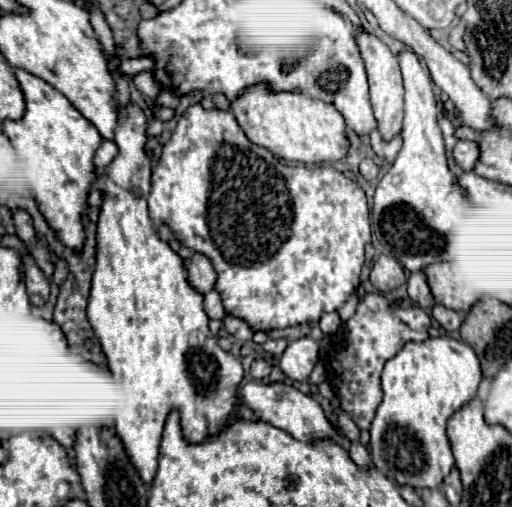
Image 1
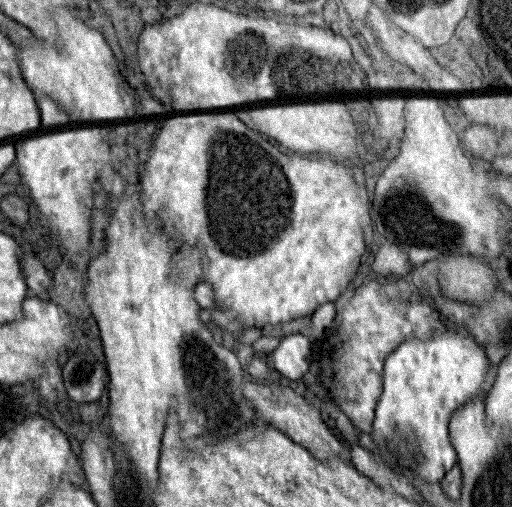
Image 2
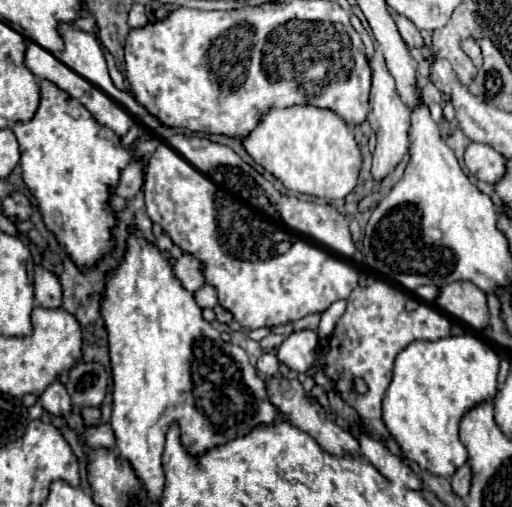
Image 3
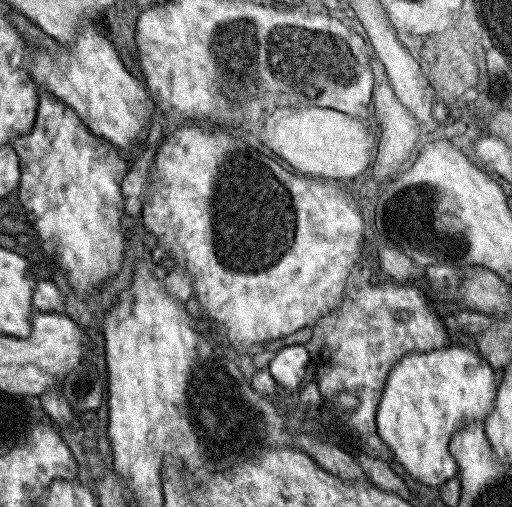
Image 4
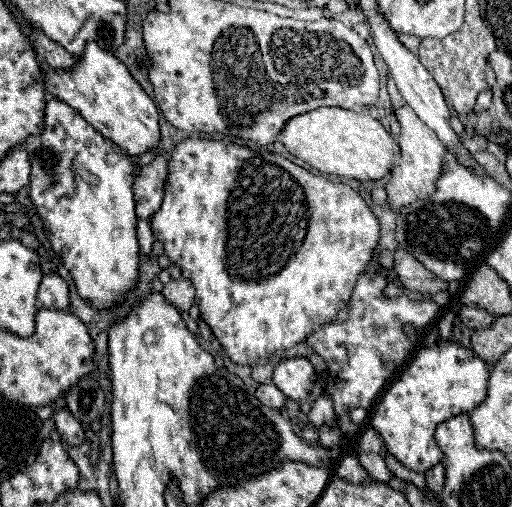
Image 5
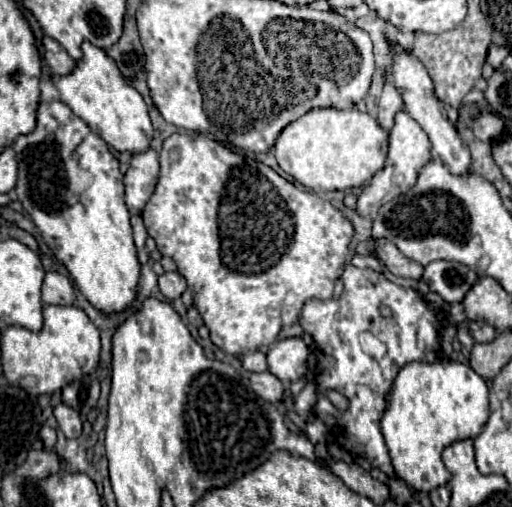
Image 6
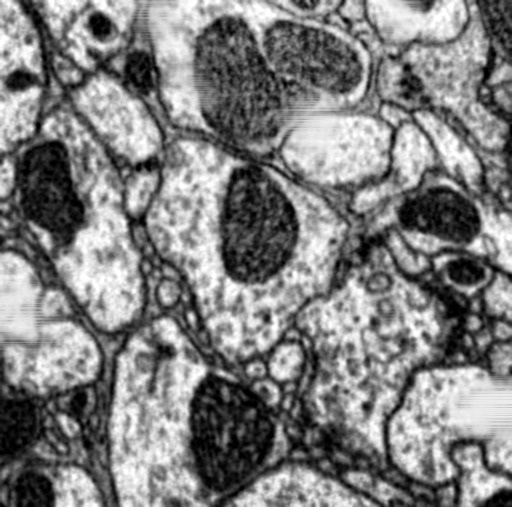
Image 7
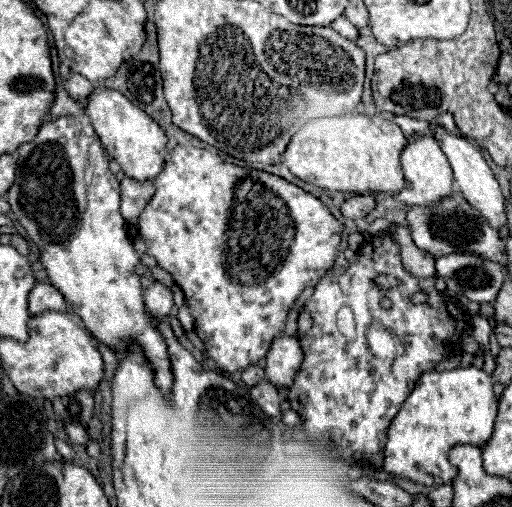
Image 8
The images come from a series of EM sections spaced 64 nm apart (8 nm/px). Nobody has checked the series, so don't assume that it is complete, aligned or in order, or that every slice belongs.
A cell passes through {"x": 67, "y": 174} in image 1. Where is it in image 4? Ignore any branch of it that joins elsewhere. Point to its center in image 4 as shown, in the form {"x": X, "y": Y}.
{"x": 71, "y": 181}

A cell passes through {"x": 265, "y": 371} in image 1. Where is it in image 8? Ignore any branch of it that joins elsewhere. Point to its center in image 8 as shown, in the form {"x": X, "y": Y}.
{"x": 266, "y": 394}

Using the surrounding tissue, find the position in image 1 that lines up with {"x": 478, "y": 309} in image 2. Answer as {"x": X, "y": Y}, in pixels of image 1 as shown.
{"x": 474, "y": 318}

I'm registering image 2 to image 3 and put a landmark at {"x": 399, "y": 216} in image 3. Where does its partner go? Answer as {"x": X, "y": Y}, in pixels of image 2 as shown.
{"x": 405, "y": 186}

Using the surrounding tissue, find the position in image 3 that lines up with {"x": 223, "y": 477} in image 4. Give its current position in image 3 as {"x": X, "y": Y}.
{"x": 227, "y": 463}

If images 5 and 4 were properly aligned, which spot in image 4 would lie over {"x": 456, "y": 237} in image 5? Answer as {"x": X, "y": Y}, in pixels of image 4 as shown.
{"x": 429, "y": 218}

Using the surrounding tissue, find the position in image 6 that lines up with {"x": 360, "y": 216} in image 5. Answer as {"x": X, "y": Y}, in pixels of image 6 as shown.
{"x": 341, "y": 220}

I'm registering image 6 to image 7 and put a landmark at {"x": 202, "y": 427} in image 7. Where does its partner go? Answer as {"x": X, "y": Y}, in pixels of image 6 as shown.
{"x": 194, "y": 423}

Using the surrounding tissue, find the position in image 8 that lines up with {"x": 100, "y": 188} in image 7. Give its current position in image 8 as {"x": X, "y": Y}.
{"x": 96, "y": 187}

